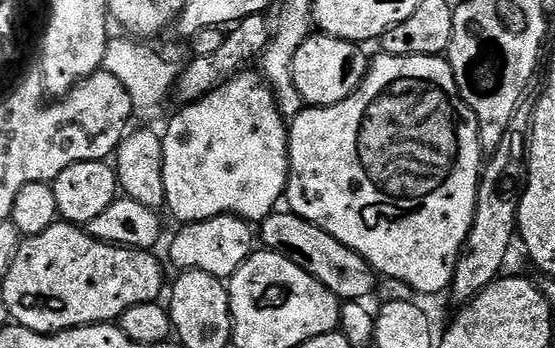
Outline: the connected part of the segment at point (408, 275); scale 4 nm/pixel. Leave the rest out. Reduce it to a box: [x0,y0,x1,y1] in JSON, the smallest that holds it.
[284,54,483,296]

